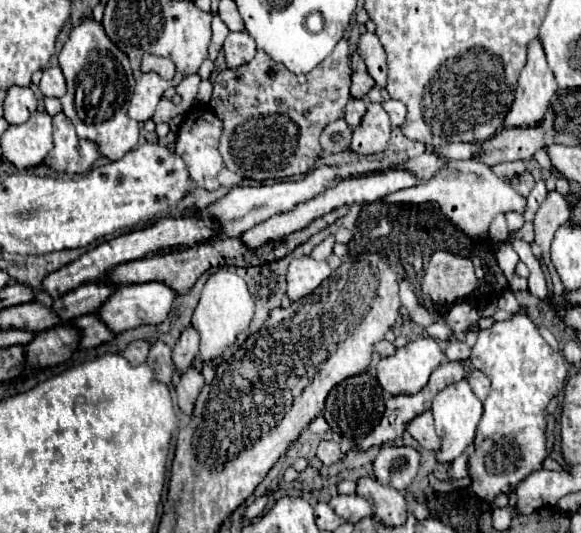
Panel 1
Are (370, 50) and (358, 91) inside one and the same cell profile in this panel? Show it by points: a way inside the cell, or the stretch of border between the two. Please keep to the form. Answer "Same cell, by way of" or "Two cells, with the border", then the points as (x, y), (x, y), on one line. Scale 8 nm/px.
Two cells, with the border (357, 52), (362, 56), (362, 59), (366, 64), (368, 73), (376, 82), (376, 86)

